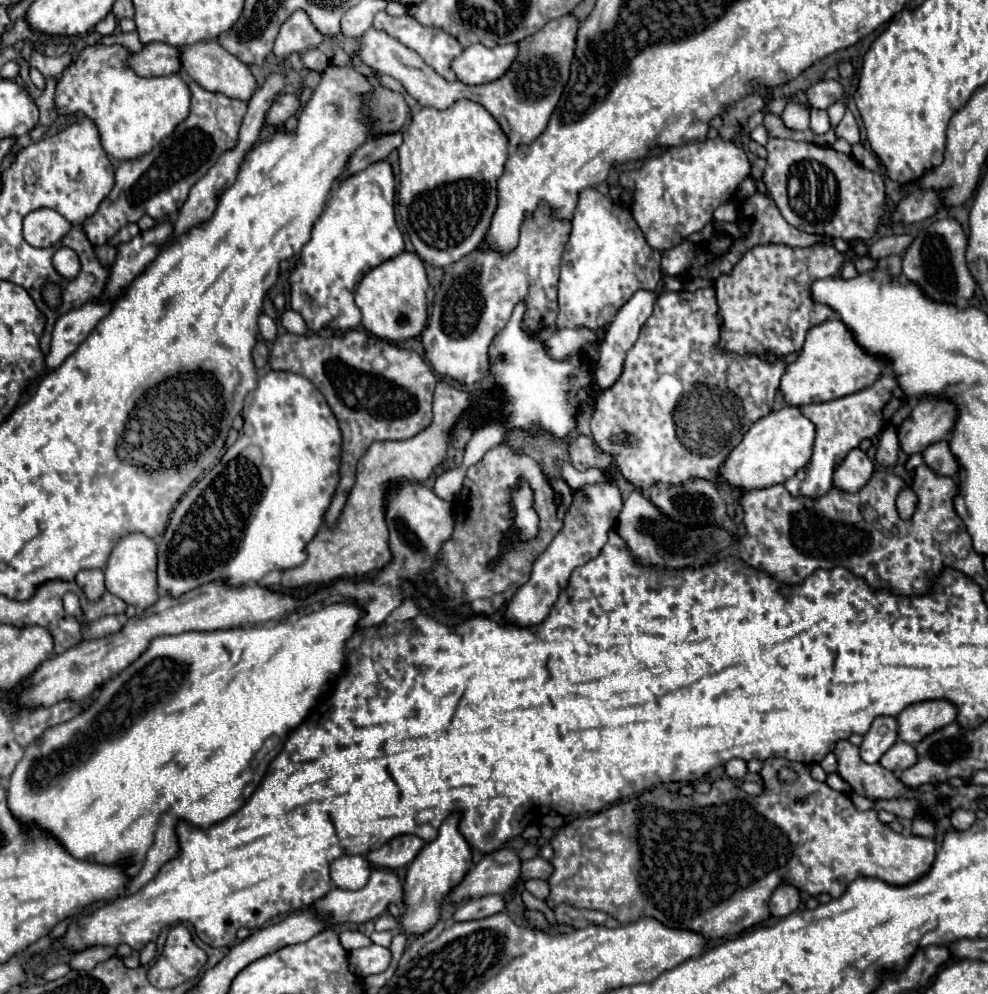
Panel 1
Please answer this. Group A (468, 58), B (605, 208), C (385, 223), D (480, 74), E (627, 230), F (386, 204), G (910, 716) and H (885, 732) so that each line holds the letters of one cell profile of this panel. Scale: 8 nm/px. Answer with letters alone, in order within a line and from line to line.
A D
B E
C F
G
H

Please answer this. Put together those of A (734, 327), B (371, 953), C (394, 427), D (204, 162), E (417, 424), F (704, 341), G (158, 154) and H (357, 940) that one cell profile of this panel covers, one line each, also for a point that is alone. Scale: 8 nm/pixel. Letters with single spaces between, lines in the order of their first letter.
A
B
C E
D G
F
H

